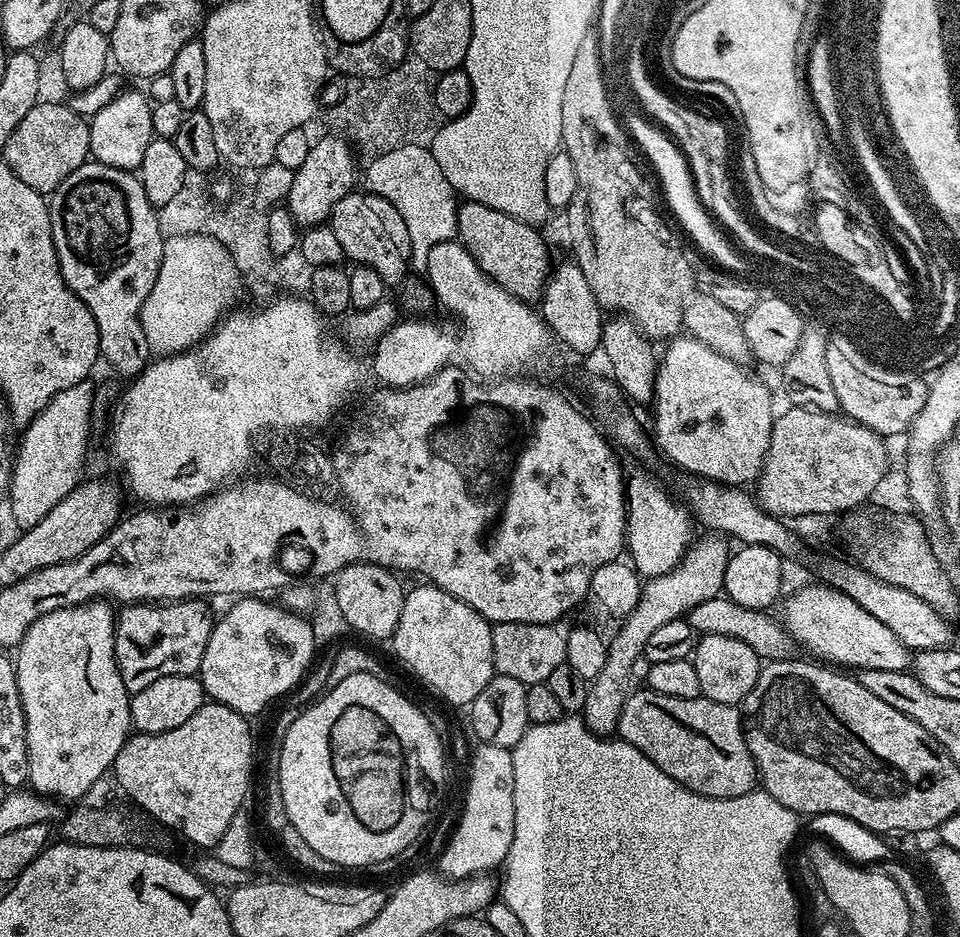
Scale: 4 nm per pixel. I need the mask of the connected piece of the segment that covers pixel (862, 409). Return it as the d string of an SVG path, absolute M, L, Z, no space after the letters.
M826 343L826 367L830 373L830 383L834 385L834 394L838 394L840 412L849 420L857 420L862 426L885 438L903 437L911 428L914 418L918 418L924 405L923 399L928 396L927 385L916 386L917 384L912 384L903 376L888 376L888 372L872 372L872 368L856 364L856 360L851 360L844 346L840 344L829 346Z

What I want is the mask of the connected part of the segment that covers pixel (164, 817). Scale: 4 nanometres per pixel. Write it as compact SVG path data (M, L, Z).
M206 702L198 710L194 710L191 718L186 718L186 722L182 722L182 726L174 726L174 730L166 730L165 732L136 732L129 735L124 741L122 750L118 750L118 758L114 765L114 776L116 772L116 780L120 783L120 788L145 812L148 816L153 816L160 824L165 824L168 828L173 828L180 836L185 836L192 844L197 844L200 850L215 849L216 843L222 838L222 834L226 834L226 826L230 826L230 822L245 807L244 799L248 796L248 783L252 780L252 728L249 717L238 714L238 710L230 710L230 706L218 704L215 702Z

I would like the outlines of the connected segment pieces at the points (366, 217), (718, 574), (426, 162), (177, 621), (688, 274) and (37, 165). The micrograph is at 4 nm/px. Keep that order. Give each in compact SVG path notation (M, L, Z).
M353 190L346 193L334 206L330 227L338 237L338 243L342 245L345 257L349 261L353 260L351 262L353 265L365 264L378 270L378 274L382 274L385 285L400 284L404 280L404 275L410 272L409 261L405 253L403 256L402 253L396 252L396 244L388 237L388 228L384 225L379 210L371 202L373 203L363 191Z
M720 534L704 535L708 536L702 537L701 540L699 537L689 547L677 568L661 576L651 577L643 585L640 601L634 606L633 612L622 620L616 637L608 640L606 666L602 666L602 674L598 674L598 678L589 683L586 706L582 713L585 726L597 736L608 738L619 729L622 706L627 702L634 684L632 667L635 660L644 654L646 642L650 642L650 634L654 634L654 630L660 629L661 626L666 626L666 622L687 617L688 612L694 610L694 606L710 602L710 598L723 593L730 555L729 541Z
M410 145L372 156L368 169L363 169L362 184L373 197L381 196L388 204L396 207L408 244L412 247L410 264L413 269L427 269L430 250L447 240L457 239L458 197L455 190L446 182L446 174L434 162L431 147Z
M203 599L177 600L175 602L152 602L129 604L119 609L116 618L116 665L122 674L122 682L129 694L146 690L150 682L167 676L196 676L200 670L202 654L206 654L206 642L212 633L213 617L208 617L208 608Z
M591 31L582 38L578 54L574 54L574 66L570 66L570 78L566 78L566 86L562 90L562 148L570 154L574 174L578 174L578 190L566 209L568 236L572 239L572 252L576 255L573 256L574 262L586 277L586 286L594 290L594 298L598 298L601 309L628 317L653 342L668 342L684 327L684 304L694 292L692 264L680 245L681 237L676 237L668 229L669 221L664 221L656 213L652 192L639 166L628 153L625 129L612 113L608 94L610 88L601 69L600 42L597 33Z
M38 102L18 122L14 134L2 145L2 158L30 186L30 190L38 190L42 194L51 194L69 176L78 170L78 166L88 163L90 159L89 121L85 117L74 114L67 103L44 104Z

